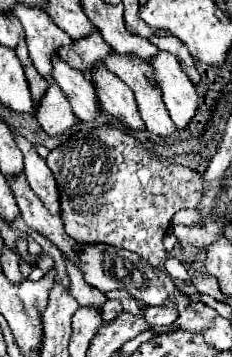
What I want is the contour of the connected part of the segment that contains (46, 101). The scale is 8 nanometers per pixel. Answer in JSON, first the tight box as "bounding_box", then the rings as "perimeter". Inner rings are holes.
{"bounding_box":[36,83,78,137],"perimeter":[[[56,83],[50,85],[40,107],[36,109],[36,119],[50,137],[62,135],[78,123],[78,117],[74,115],[70,103],[66,101],[66,95],[62,93],[62,89],[58,89]]]}

